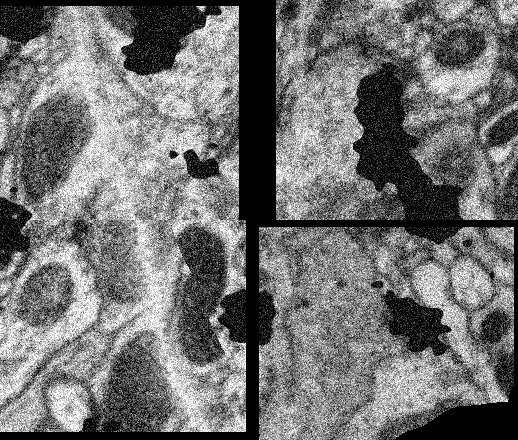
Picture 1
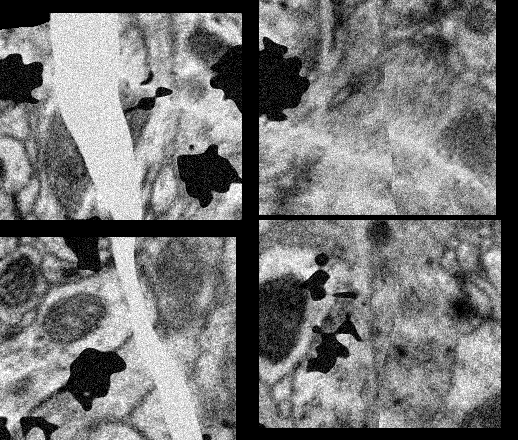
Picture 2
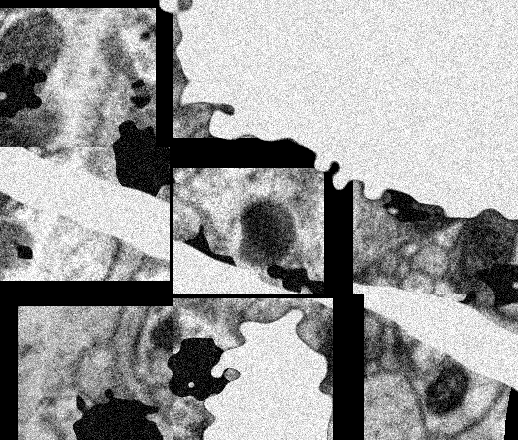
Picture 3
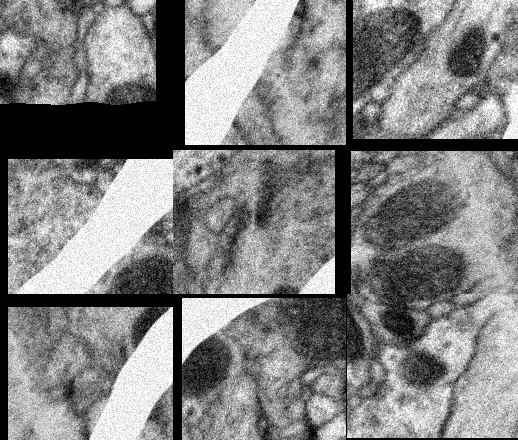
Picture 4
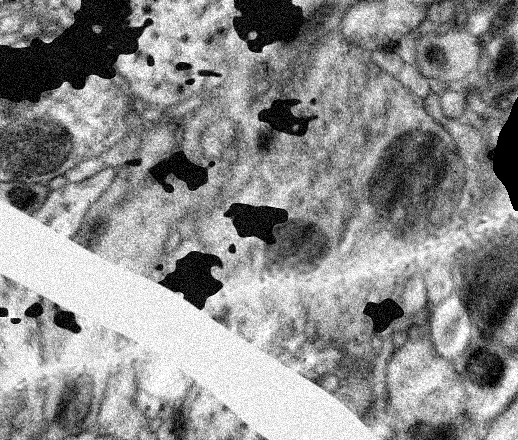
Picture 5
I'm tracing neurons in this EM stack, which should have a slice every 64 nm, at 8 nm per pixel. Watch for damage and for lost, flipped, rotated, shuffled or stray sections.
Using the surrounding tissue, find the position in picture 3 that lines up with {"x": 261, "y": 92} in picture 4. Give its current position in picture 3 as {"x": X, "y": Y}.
{"x": 141, "y": 395}

